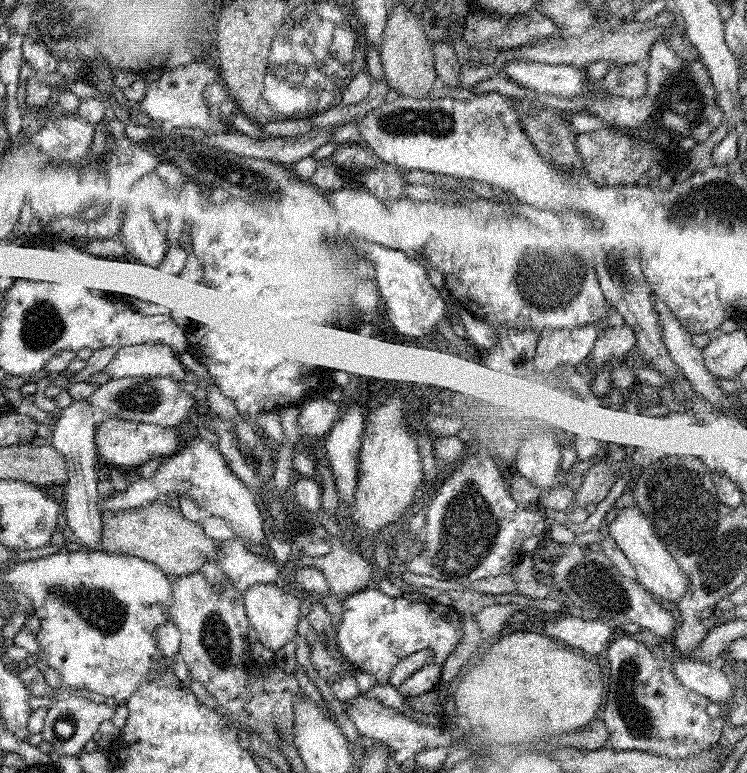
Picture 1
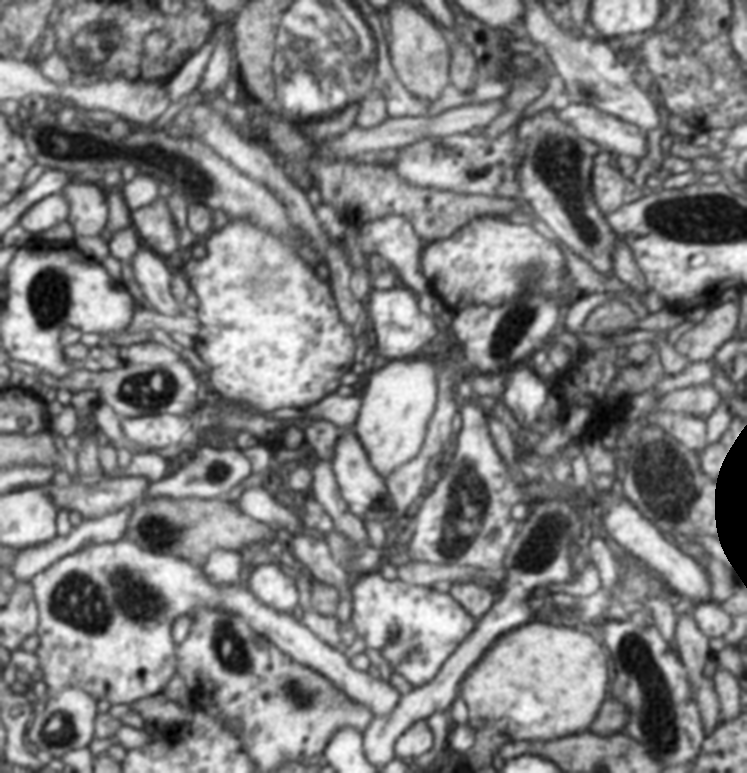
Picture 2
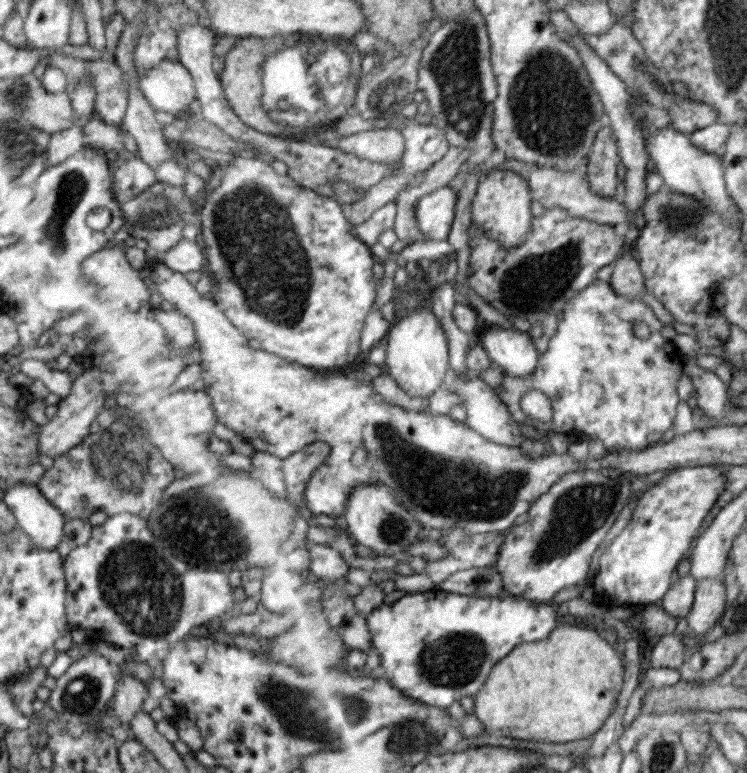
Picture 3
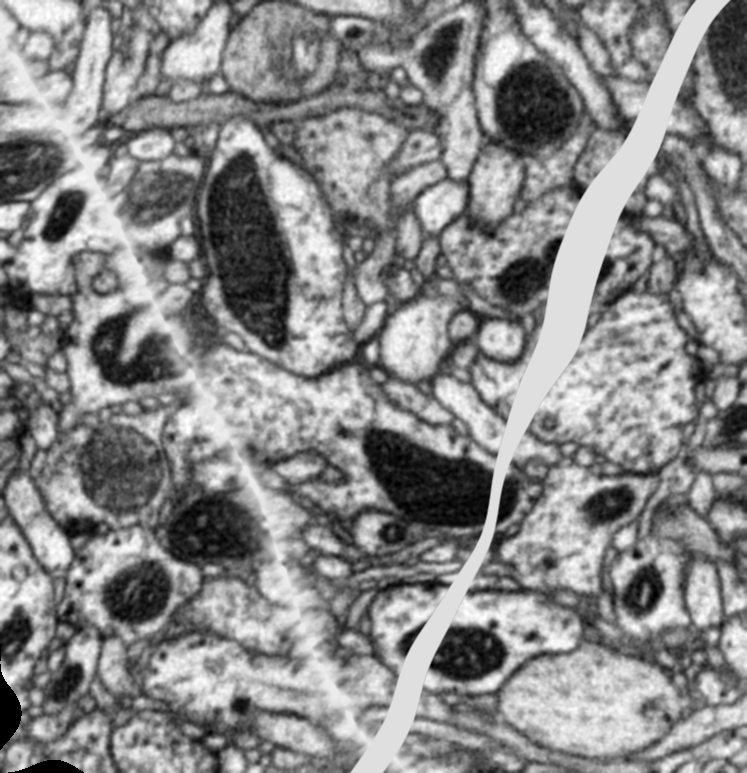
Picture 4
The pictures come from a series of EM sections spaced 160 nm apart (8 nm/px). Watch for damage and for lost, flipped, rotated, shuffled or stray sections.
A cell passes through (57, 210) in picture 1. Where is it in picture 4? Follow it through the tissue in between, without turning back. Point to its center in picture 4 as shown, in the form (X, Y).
(9, 216)

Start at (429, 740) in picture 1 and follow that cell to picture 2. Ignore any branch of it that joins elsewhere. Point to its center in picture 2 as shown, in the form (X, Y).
(107, 620)

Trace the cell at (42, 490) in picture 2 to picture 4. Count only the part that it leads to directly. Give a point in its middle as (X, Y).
(52, 545)

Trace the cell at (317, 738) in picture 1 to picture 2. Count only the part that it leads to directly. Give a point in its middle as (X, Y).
(346, 752)

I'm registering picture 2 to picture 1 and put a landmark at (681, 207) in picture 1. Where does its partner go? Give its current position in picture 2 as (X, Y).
(678, 212)

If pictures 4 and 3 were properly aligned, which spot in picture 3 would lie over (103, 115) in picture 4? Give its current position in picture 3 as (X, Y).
(104, 112)

